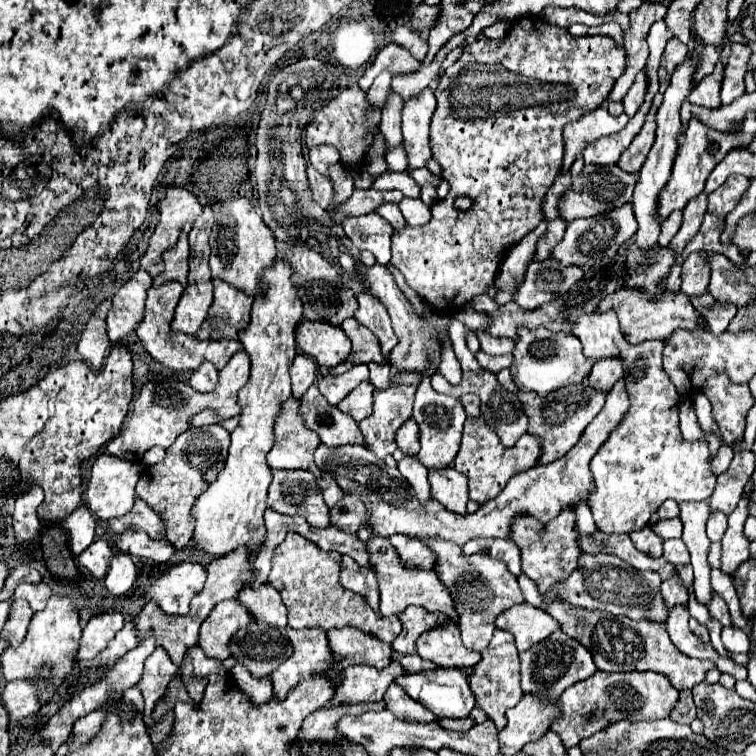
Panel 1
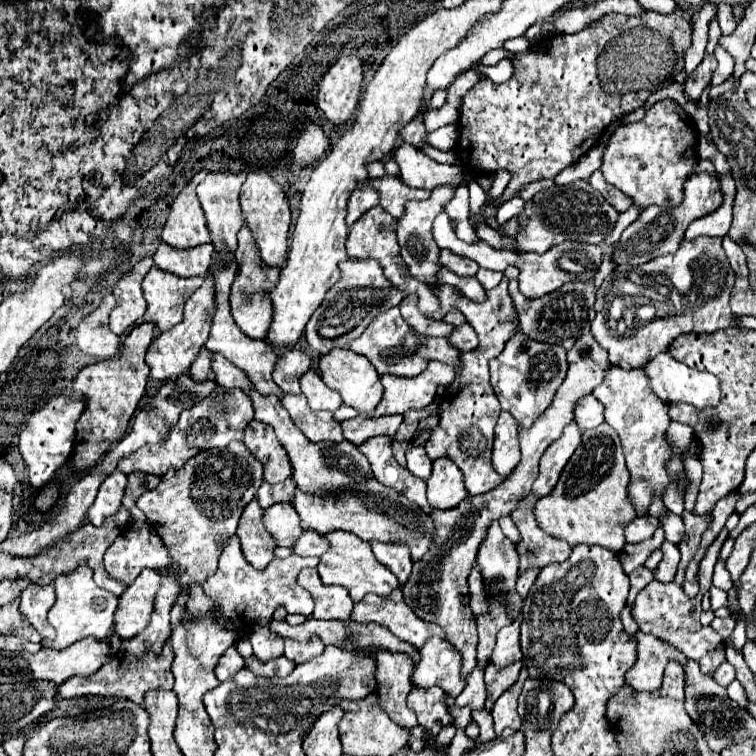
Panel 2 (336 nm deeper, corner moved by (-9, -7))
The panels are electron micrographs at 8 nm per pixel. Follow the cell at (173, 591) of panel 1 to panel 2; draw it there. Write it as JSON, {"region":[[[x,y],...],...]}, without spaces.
{"region":[[[143,569],[141,575],[129,585],[129,589],[119,597],[119,607],[115,611],[115,635],[119,635],[121,639],[129,639],[147,627],[159,583],[159,573]]]}

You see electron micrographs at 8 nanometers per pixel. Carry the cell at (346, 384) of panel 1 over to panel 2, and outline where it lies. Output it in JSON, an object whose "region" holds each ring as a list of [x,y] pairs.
{"region":[[[309,369],[305,375],[301,375],[299,383],[301,383],[301,391],[307,397],[309,407],[313,411],[335,411],[343,405],[341,395],[337,391],[329,389],[315,371]]]}

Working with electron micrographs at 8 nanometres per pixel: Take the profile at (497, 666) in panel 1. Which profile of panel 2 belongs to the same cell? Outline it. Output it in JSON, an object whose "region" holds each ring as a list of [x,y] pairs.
{"region":[[[523,669],[519,673],[519,679],[517,679],[515,687],[511,687],[509,691],[505,691],[495,701],[495,705],[491,709],[491,715],[493,715],[493,721],[495,721],[495,733],[497,735],[501,735],[501,731],[505,727],[511,727],[511,729],[519,729],[521,727],[521,717],[517,715],[517,697],[521,695],[525,679],[527,679],[527,671]]]}

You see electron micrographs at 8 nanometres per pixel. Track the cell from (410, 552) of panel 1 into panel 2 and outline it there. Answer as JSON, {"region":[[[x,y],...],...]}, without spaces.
{"region":[[[371,541],[371,549],[375,559],[385,565],[397,579],[399,583],[405,583],[411,575],[411,555],[403,543],[381,543],[381,541]]]}

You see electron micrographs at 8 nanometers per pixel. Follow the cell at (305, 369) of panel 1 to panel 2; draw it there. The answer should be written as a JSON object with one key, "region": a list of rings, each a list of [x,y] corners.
{"region":[[[293,349],[279,357],[275,371],[273,371],[273,379],[283,393],[301,393],[299,377],[307,369],[309,369],[309,355]]]}

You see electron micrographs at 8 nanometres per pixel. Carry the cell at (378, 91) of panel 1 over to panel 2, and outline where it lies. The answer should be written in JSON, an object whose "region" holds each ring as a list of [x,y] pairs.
{"region":[[[401,143],[395,149],[395,161],[401,167],[401,181],[415,189],[433,191],[437,185],[459,185],[463,181],[463,167],[441,165],[407,143]]]}

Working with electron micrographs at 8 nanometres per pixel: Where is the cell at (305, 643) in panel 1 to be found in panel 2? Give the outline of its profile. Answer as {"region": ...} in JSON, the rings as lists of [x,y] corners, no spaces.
{"region":[[[285,639],[285,657],[291,659],[291,661],[295,661],[295,663],[309,661],[319,651],[323,651],[321,639],[311,639],[309,643],[299,643],[295,639]]]}

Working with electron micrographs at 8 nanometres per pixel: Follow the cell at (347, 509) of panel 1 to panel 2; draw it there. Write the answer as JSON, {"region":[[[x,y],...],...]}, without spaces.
{"region":[[[305,531],[295,547],[293,547],[293,555],[299,555],[299,557],[321,557],[325,551],[327,551],[327,541],[323,539],[323,535],[319,535],[317,531]]]}

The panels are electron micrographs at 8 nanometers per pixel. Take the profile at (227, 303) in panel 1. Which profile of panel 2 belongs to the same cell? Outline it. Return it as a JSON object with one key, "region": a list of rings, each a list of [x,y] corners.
{"region":[[[241,227],[237,233],[239,247],[235,251],[237,259],[237,275],[231,287],[231,315],[237,323],[237,327],[249,335],[251,339],[265,339],[267,337],[267,327],[271,325],[271,287],[275,287],[279,279],[279,267],[267,267],[263,259],[259,259],[259,249],[255,247],[255,239],[249,231],[249,227]]]}

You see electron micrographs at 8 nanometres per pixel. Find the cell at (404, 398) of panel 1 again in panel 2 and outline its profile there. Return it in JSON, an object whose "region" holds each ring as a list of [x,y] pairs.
{"region":[[[371,437],[359,445],[359,451],[369,459],[371,471],[379,483],[397,489],[409,501],[417,503],[425,513],[433,511],[427,503],[426,481],[399,467],[391,453],[391,437]]]}

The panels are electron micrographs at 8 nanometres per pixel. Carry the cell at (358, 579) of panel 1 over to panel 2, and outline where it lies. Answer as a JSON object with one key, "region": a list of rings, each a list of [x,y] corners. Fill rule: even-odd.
{"region":[[[393,591],[387,597],[379,595],[365,595],[351,613],[351,621],[357,623],[381,623],[399,639],[411,643],[413,647],[421,649],[423,643],[437,635],[445,639],[443,629],[435,623],[421,621],[403,601],[401,591]],[[397,595],[397,597],[395,597]]]}

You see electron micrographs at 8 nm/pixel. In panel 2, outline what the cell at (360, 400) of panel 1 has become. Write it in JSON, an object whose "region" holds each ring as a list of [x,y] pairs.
{"region":[[[429,361],[427,369],[417,377],[383,375],[381,383],[385,387],[385,395],[373,415],[403,415],[409,409],[419,411],[433,401],[437,387],[447,387],[453,381],[453,377],[453,367],[447,367],[447,363],[441,361]]]}

